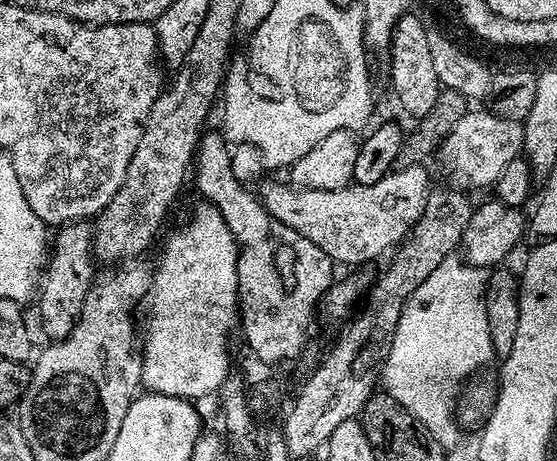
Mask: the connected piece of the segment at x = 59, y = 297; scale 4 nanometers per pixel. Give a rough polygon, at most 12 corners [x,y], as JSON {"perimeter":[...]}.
{"perimeter":[[94,230],[57,231],[42,284],[51,343],[75,328],[93,280]]}

